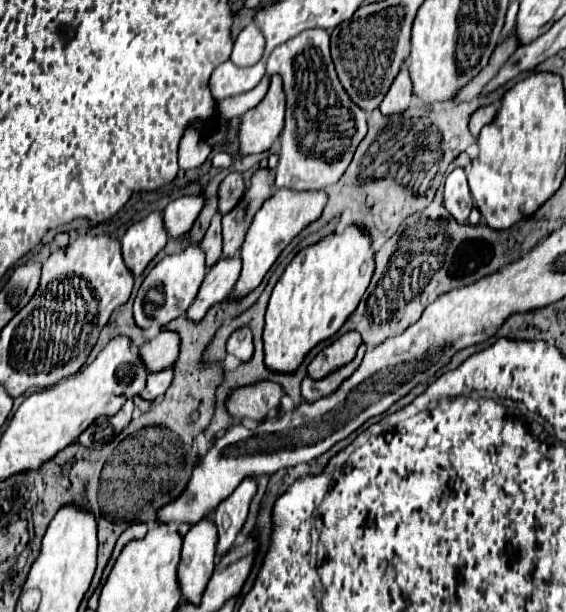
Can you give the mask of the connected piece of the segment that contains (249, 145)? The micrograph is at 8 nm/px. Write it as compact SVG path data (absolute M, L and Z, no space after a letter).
M281 76L271 78L267 96L241 118L241 154L261 154L267 152L283 130L285 118L285 96Z

